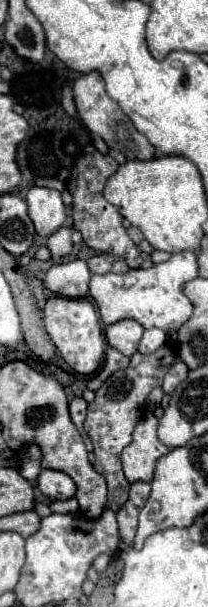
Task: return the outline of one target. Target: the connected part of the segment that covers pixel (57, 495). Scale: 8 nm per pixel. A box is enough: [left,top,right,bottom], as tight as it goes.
[38,470,76,500]

